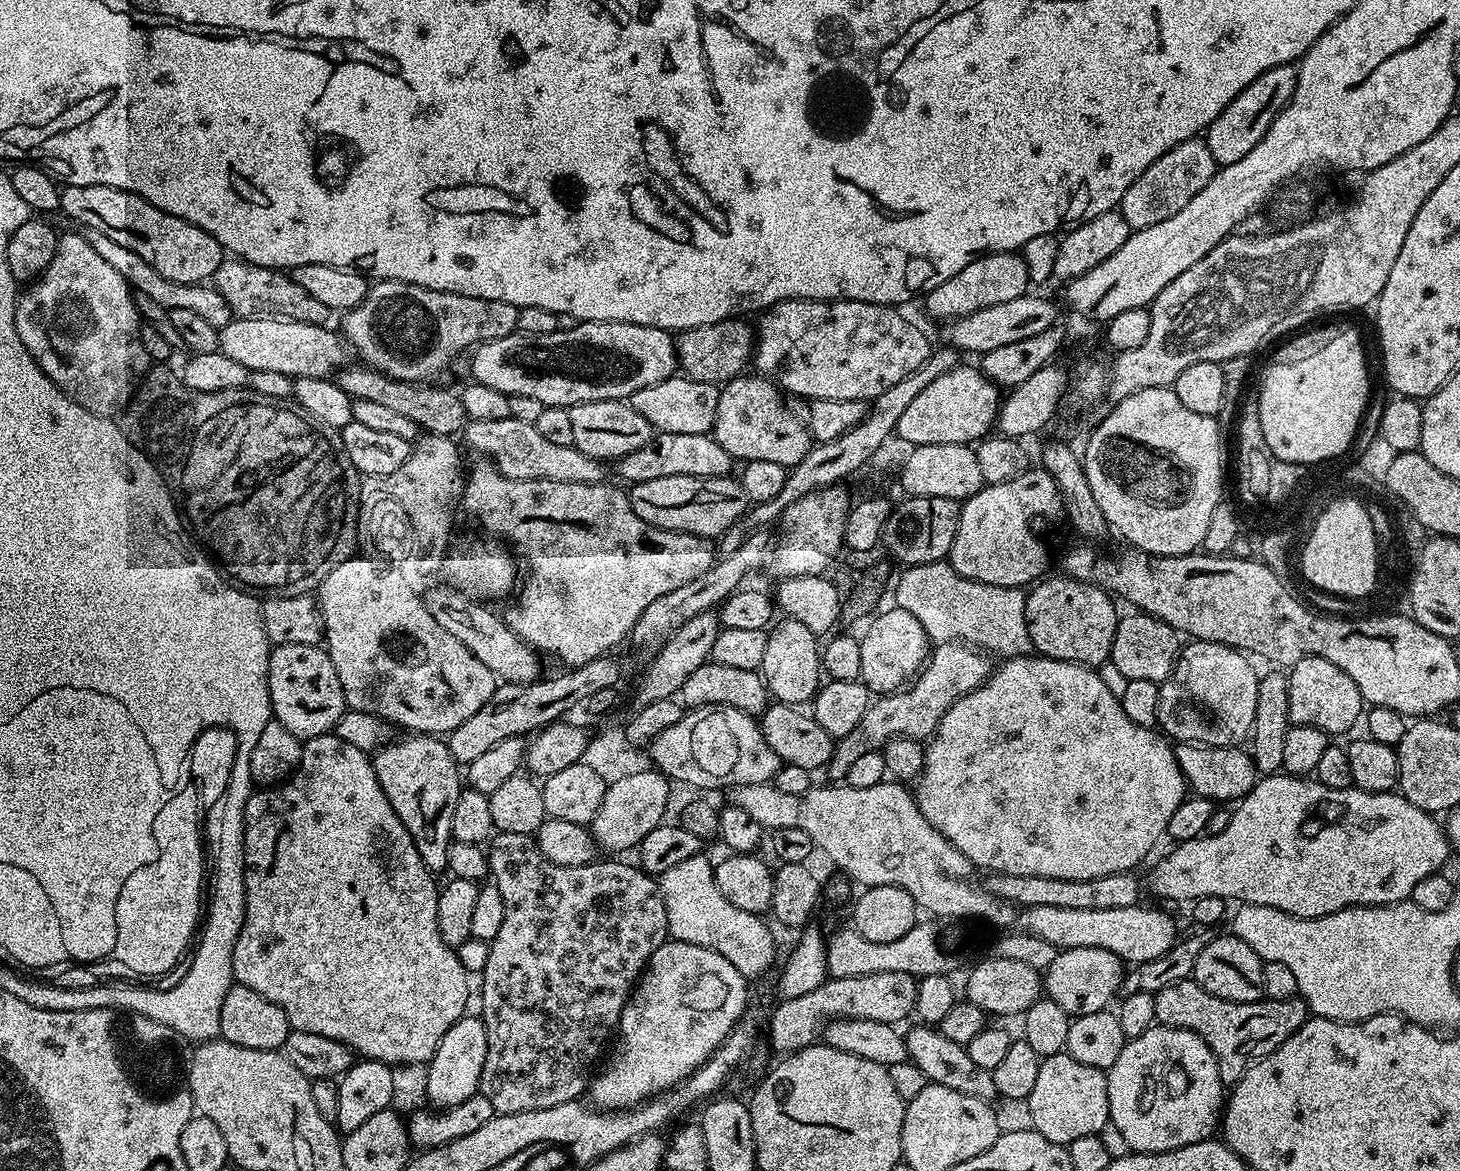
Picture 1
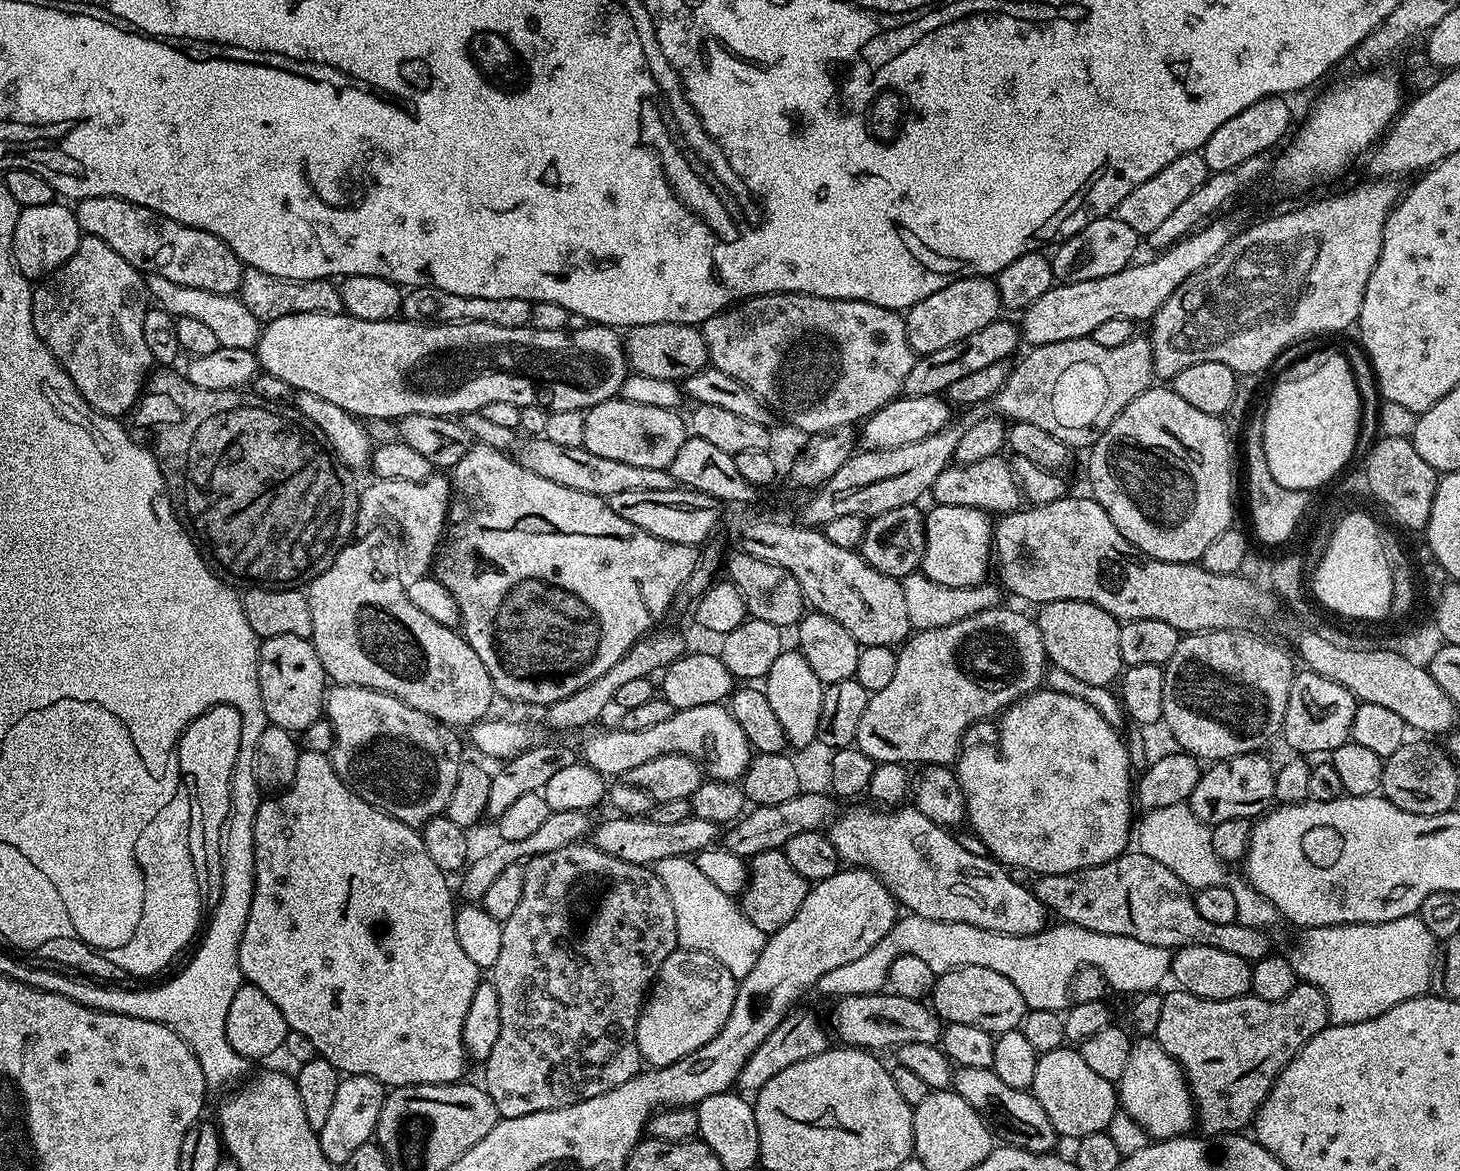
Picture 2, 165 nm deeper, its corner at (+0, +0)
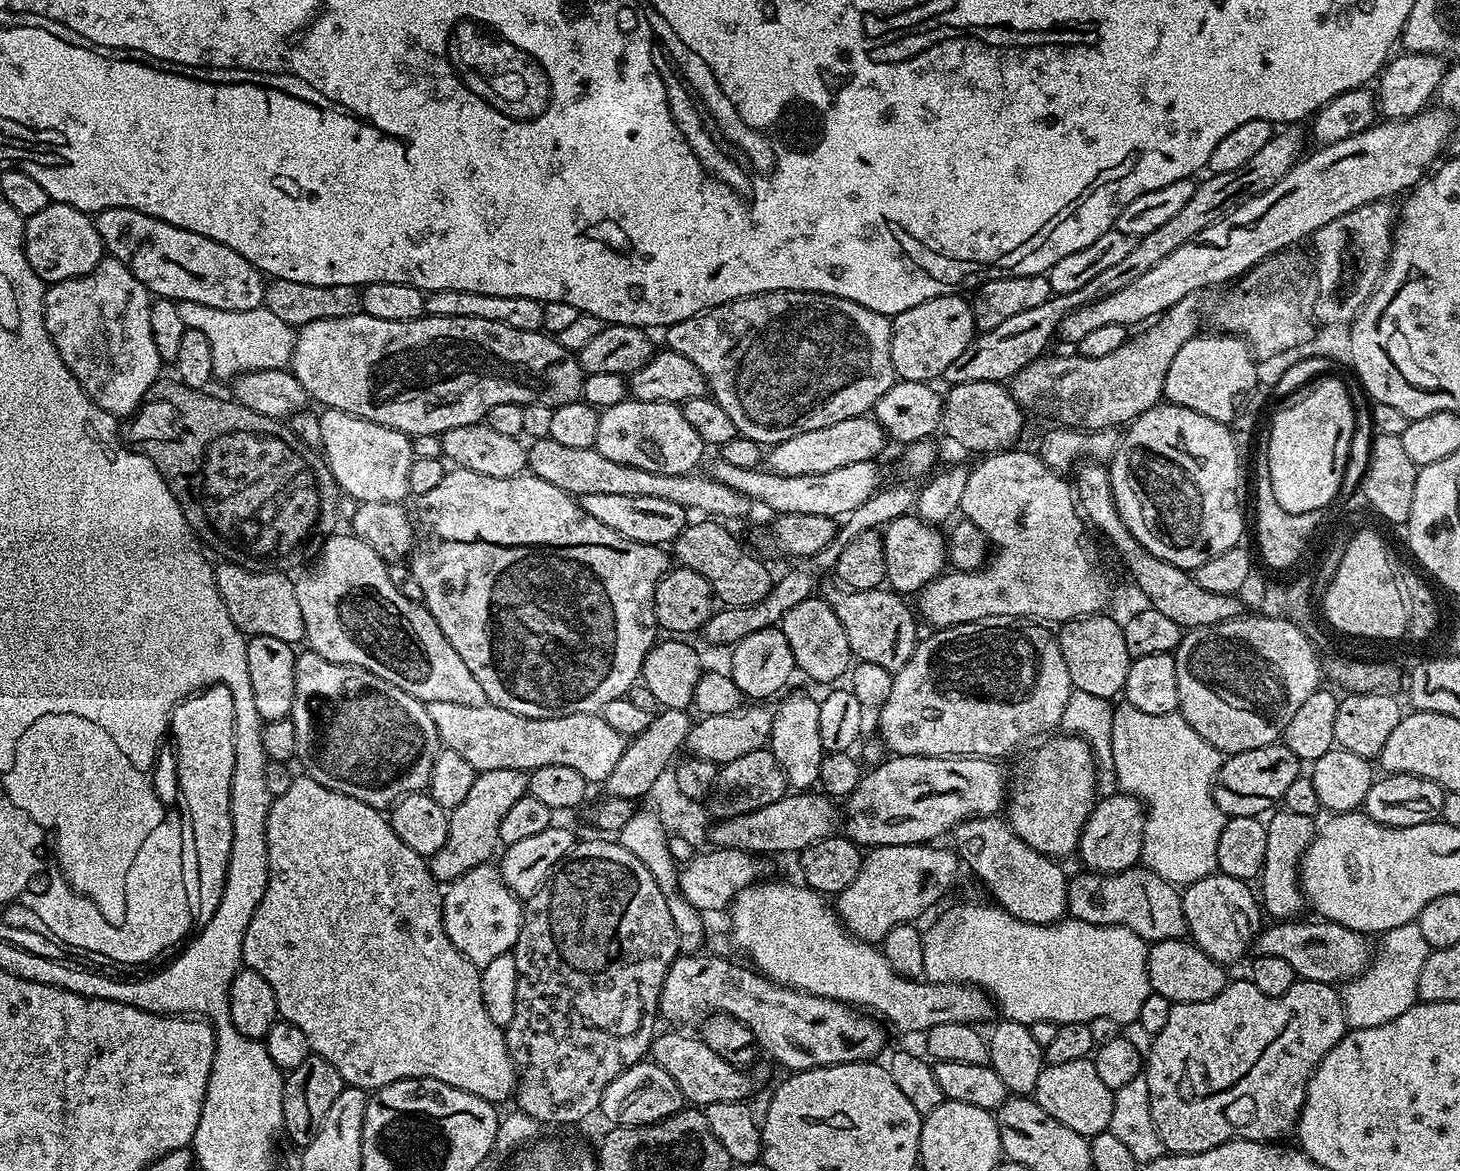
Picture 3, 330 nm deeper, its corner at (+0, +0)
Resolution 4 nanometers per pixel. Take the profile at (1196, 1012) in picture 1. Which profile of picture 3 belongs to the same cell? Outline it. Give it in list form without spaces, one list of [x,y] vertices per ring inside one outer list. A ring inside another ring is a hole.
[[[1233,979],[1222,990],[1222,994],[1214,994],[1206,1002],[1186,1002],[1185,1004],[1173,1004],[1170,1010],[1166,1026],[1158,1030],[1156,1036],[1151,1037],[1148,1052],[1146,1048],[1146,1059],[1142,1064],[1142,1074],[1146,1078],[1146,1086],[1150,1090],[1150,1118],[1154,1118],[1154,1126],[1158,1130],[1158,1138],[1162,1138],[1165,1149],[1169,1153],[1198,1154],[1206,1150],[1214,1150],[1214,1146],[1222,1146],[1228,1140],[1263,1140],[1265,1142],[1280,1142],[1284,1135],[1291,1133],[1295,1129],[1296,1122],[1300,1118],[1300,1111],[1304,1105],[1304,1099],[1308,1097],[1308,1083],[1314,1074],[1314,1070],[1322,1062],[1330,1050],[1346,1031],[1346,1021],[1344,1018],[1344,1002],[1341,993],[1331,984],[1314,982],[1313,980],[1297,979],[1286,994],[1277,996],[1267,996],[1254,986],[1251,979]]]

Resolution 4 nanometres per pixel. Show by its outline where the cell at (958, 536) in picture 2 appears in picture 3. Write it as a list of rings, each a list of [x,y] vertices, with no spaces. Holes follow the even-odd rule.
[[[915,514],[894,518],[882,528],[886,554],[886,584],[893,592],[919,594],[928,583],[937,580],[948,564],[945,533]]]

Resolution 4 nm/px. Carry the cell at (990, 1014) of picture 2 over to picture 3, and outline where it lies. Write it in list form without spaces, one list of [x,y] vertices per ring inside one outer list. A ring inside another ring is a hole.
[[[772,880],[769,884],[757,882],[743,888],[730,905],[732,912],[732,936],[736,944],[753,960],[755,971],[767,976],[775,984],[785,984],[787,988],[797,988],[815,996],[825,996],[846,1004],[856,1010],[863,1010],[879,1018],[885,1025],[897,1028],[900,1032],[920,1032],[942,1026],[942,1022],[958,1022],[984,1026],[987,1020],[995,1021],[998,1016],[996,1001],[982,988],[974,984],[949,984],[947,982],[928,982],[920,978],[900,976],[886,962],[879,947],[863,940],[857,940],[836,915],[835,907],[828,904],[823,895],[812,891],[803,883],[779,884]]]

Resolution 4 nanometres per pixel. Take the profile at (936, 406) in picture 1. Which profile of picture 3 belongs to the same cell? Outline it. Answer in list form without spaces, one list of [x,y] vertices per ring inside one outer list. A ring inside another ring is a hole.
[[[871,415],[842,418],[842,422],[834,422],[834,426],[822,426],[822,430],[806,430],[806,434],[798,434],[786,442],[775,445],[767,453],[766,468],[769,472],[777,472],[783,476],[830,474],[830,470],[842,470],[842,466],[850,466],[853,462],[875,461],[884,444],[886,445],[886,433]]]

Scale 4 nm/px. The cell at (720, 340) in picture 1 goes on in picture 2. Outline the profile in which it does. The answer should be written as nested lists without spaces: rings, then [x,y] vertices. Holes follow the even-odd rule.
[[[646,323],[629,329],[624,336],[629,367],[640,376],[682,382],[709,365],[703,331],[684,323]]]

